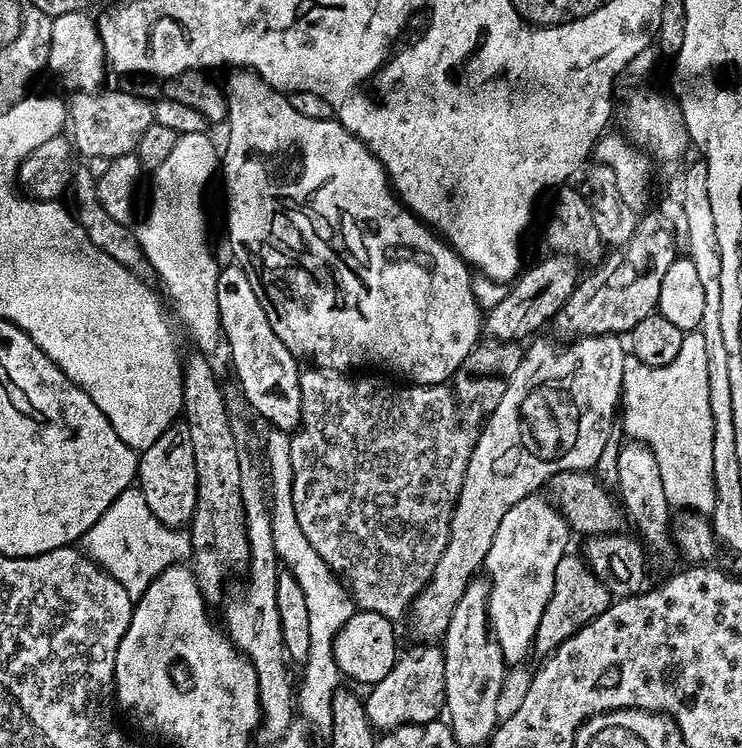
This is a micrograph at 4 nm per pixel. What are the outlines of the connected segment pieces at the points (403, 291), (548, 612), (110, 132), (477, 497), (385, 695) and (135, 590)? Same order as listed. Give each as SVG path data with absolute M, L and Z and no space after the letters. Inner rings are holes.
M232 70L227 75L228 145L222 148L222 176L224 172L224 196L228 199L228 240L234 247L248 252L249 258L257 264L255 275L258 282L254 283L254 294L258 294L258 302L262 302L262 310L266 310L270 326L274 326L274 334L282 338L293 356L312 356L311 363L317 368L342 373L381 368L384 372L397 372L405 376L408 379L405 381L412 384L442 384L451 381L462 362L466 362L472 349L482 339L482 309L474 302L474 276L469 265L420 217L414 216L409 208L400 203L396 193L390 190L388 176L380 160L358 137L350 134L350 130L343 128L339 120L319 120L298 114L285 93L277 92L251 70Z
M564 555L558 562L558 570L554 570L554 590L550 594L550 602L546 602L542 622L538 622L534 641L535 655L537 652L540 658L549 656L555 648L562 646L562 642L566 642L566 638L582 630L582 626L598 618L598 614L602 614L609 606L610 597L606 586L602 586L587 563L579 555L576 556Z
M108 91L74 92L66 104L70 139L75 151L84 156L101 156L101 161L104 162L115 156L135 153L139 140L153 122L152 104L149 101L144 101L132 92Z
M582 336L563 346L557 346L551 339L540 339L533 339L527 345L524 361L508 379L502 402L487 413L483 421L484 429L475 437L470 462L466 466L466 478L462 478L462 490L454 506L446 550L442 550L442 558L438 558L438 566L434 566L430 582L426 582L424 589L416 595L410 609L412 632L420 642L443 641L450 626L450 614L454 614L454 606L458 606L458 598L462 598L468 583L483 569L490 542L494 542L498 522L502 522L506 510L522 502L522 498L539 493L554 474L595 469L602 449L606 447L610 426L618 416L622 370L626 359L626 348L621 337Z
M434 644L420 646L420 649L402 657L386 677L370 688L369 696L365 697L367 717L370 718L373 729L380 732L392 731L403 724L425 724L437 719L445 709L445 658L443 649Z
M140 492L136 500L132 500L132 520L124 520L120 524L120 516L128 516L128 495L126 493L118 494L116 501L90 526L90 530L82 537L83 551L88 555L103 572L109 572L115 580L130 594L133 598L139 596L154 582L158 574L162 574L168 568L173 568L176 564L187 561L192 555L192 541L189 533L184 530L177 530L169 526L156 515L156 511L146 502L146 498Z

